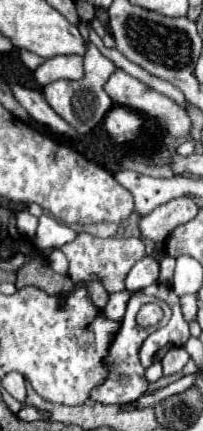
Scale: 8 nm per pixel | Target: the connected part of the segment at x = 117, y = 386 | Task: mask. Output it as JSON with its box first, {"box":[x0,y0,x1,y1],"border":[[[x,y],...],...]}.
{"box":[91,293,169,405],"border":[[[135,293],[135,295],[129,299],[129,305],[127,305],[127,313],[125,313],[121,331],[119,331],[119,335],[117,335],[113,347],[111,347],[111,377],[109,377],[103,385],[99,385],[99,387],[95,387],[95,389],[91,391],[91,401],[103,403],[103,405],[111,405],[111,403],[123,405],[123,403],[131,403],[131,401],[139,399],[141,393],[145,393],[145,389],[147,389],[145,369],[143,369],[143,365],[139,363],[137,349],[139,349],[139,345],[143,343],[145,337],[147,337],[153,329],[141,329],[141,327],[135,325],[135,315],[137,315],[137,311],[139,311],[145,303],[159,303],[161,309],[163,309],[163,313],[165,313],[165,319],[163,319],[163,321],[167,321],[167,317],[169,317],[169,307],[167,307],[163,301],[159,301],[157,297],[149,297],[149,295],[145,295],[145,293]]]}

